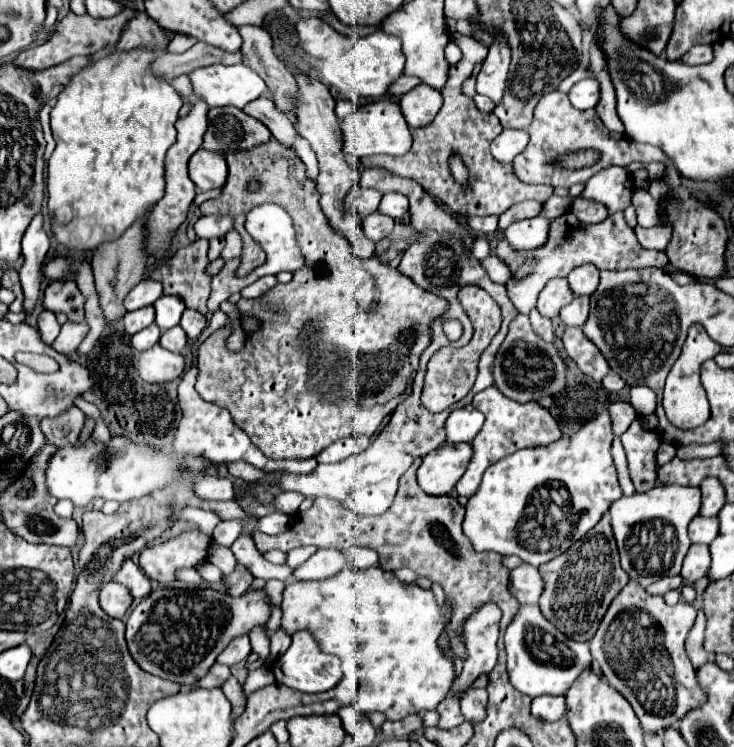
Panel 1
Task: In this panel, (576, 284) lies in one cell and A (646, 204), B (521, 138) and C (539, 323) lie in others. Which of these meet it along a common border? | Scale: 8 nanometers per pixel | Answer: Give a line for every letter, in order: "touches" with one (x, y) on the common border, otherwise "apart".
A: apart
B: apart
C: apart

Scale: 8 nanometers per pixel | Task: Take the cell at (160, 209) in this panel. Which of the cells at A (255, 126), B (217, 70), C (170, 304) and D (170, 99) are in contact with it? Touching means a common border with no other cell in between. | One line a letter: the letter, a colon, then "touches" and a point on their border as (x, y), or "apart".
A: touches (206, 128)
B: touches (202, 100)
C: apart
D: touches (164, 165)

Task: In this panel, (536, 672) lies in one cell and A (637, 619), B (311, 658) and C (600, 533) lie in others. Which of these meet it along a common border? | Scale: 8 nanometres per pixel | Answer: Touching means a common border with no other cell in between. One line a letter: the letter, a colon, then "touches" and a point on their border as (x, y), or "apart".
A: touches (590, 653)
B: apart
C: touches (558, 628)

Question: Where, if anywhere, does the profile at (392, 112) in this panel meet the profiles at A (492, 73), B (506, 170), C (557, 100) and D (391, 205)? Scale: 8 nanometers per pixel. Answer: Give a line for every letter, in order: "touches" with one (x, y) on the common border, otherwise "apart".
A: apart
B: touches (390, 154)
C: apart
D: apart

